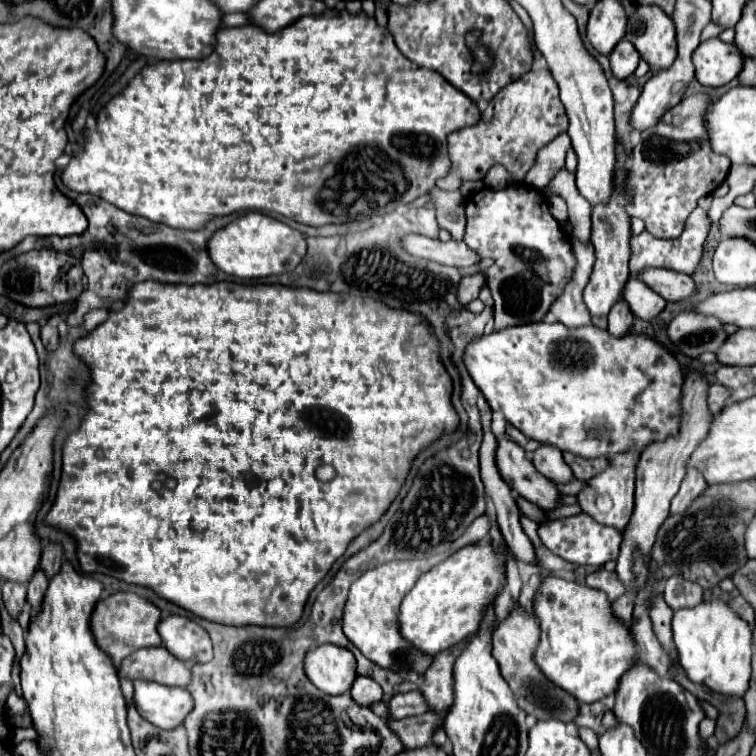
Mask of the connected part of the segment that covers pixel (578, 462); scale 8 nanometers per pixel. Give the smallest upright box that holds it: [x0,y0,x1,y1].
[564,452,610,482]

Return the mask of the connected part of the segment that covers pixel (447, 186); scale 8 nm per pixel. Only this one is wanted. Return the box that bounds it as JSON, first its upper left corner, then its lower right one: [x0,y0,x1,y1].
[436,174,460,190]

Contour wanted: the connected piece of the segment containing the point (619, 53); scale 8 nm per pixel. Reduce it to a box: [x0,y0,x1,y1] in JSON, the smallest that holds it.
[610,40,640,78]

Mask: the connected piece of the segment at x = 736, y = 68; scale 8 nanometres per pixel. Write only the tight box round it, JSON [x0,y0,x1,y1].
[692,38,742,86]

